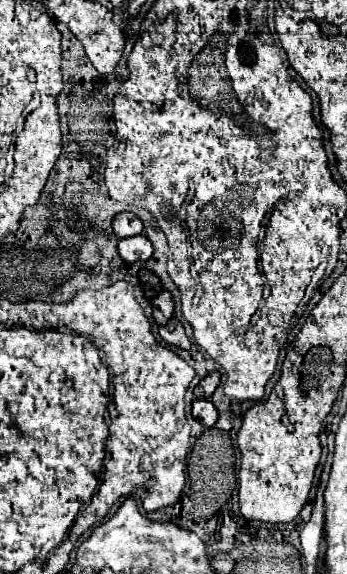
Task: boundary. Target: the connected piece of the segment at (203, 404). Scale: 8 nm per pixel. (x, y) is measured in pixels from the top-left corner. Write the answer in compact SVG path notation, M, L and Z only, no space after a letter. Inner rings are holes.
M205 398L193 400L191 414L193 414L193 418L195 418L197 422L201 422L201 424L207 426L207 428L217 422L217 410L215 410L215 406L213 406L209 400L205 400Z

